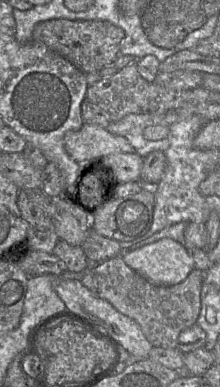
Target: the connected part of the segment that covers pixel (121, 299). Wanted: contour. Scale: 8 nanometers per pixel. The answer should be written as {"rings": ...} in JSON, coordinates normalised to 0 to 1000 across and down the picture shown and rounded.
{"rings":[[[527,661],[427,685],[368,729],[532,804],[609,827],[695,897],[805,899],[814,863],[895,832],[923,718],[927,703],[882,693],[814,734],[768,742],[705,739],[577,687],[555,664]]]}

